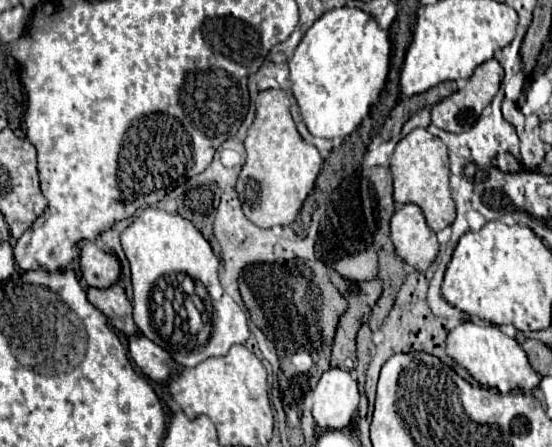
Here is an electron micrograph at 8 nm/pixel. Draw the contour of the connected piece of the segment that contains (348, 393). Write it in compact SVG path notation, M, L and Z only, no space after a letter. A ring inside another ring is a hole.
M329 369L313 389L313 417L323 429L345 429L359 405L355 377L345 369Z

